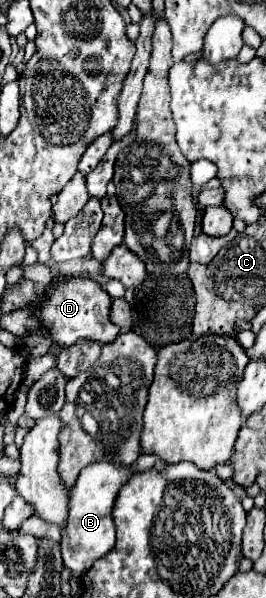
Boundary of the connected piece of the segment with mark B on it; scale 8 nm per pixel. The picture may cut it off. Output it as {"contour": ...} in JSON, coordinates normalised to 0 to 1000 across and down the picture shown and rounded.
{"contour":[[[368,771],[308,784],[278,818],[263,821],[256,875],[233,888],[233,935],[278,965],[308,965],[361,935],[391,931],[436,908],[436,885],[421,871],[421,848],[436,828],[496,794],[489,781],[421,778],[421,771]]]}

